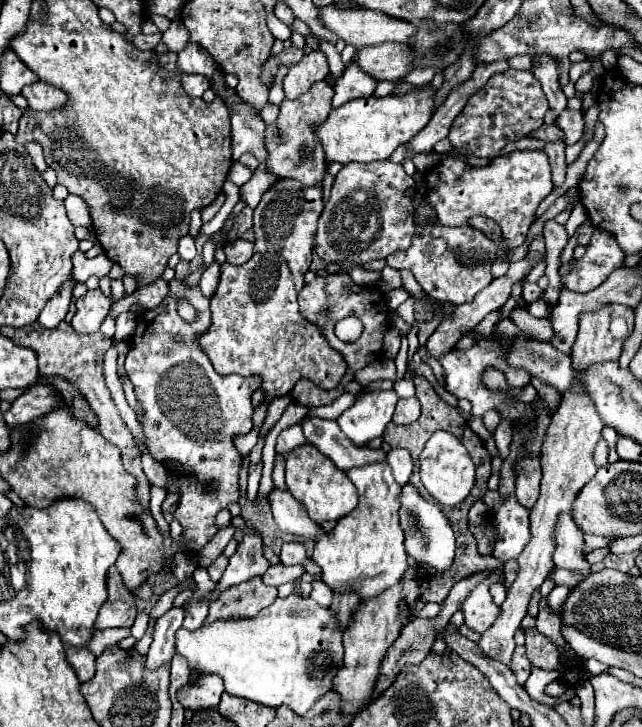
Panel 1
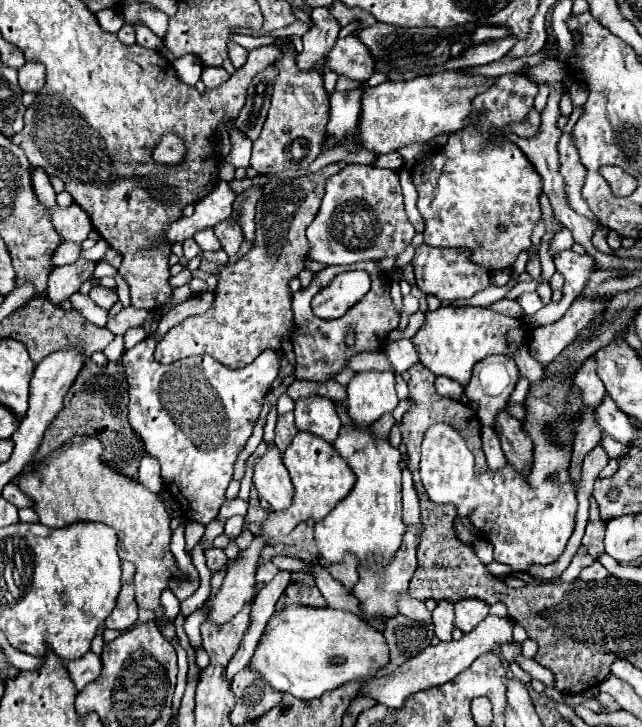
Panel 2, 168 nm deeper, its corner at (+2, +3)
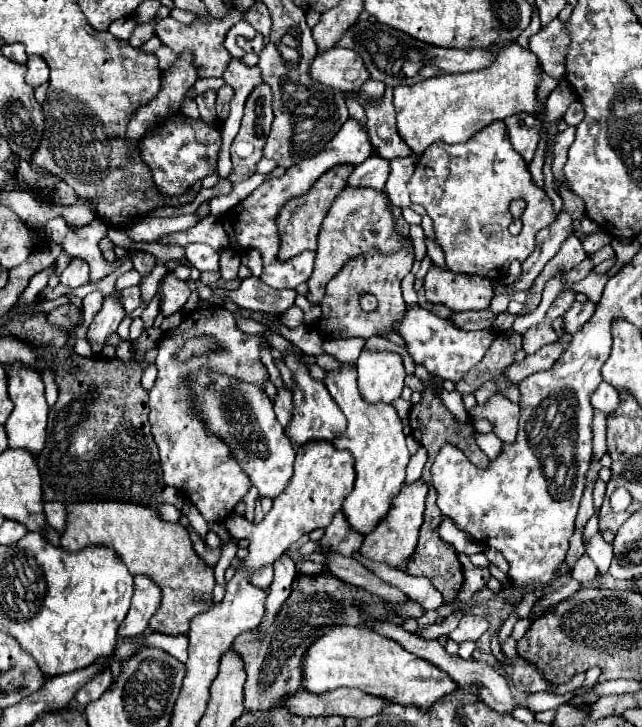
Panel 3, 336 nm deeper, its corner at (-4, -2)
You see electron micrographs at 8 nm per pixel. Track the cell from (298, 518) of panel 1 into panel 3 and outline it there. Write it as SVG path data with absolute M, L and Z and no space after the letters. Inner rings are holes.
M200 372L192 382L192 390L198 394L198 404L208 428L220 436L230 448L242 470L250 476L260 496L278 498L292 476L294 446L276 420L274 406L268 396L254 384L246 384L228 376L214 376ZM214 382L214 390L206 390L206 384ZM236 448L236 450L234 450Z

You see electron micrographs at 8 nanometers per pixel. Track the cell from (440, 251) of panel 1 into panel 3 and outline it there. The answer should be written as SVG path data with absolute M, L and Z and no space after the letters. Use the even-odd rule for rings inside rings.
M432 264L424 276L424 290L428 302L444 304L454 312L484 310L490 306L494 296L492 282L484 276L454 274L436 264Z

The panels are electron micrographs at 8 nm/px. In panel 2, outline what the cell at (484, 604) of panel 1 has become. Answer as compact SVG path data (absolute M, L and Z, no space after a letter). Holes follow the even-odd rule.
M464 599L464 603L456 603L454 605L454 611L456 611L456 621L454 621L454 627L456 629L460 629L462 633L468 633L470 629L474 629L480 621L476 621L476 619L480 619L482 615L486 617L488 615L488 605L486 603L480 603L478 599Z

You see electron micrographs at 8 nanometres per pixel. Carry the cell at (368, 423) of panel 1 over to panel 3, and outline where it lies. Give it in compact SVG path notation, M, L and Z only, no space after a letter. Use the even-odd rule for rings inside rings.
M362 352L356 360L358 390L368 404L392 404L404 388L402 356L394 352Z

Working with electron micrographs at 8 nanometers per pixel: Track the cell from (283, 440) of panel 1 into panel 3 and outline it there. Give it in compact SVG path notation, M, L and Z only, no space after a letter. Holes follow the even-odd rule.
M290 388L278 390L278 396L274 400L274 412L276 412L276 418L282 424L282 428L286 428L286 424L290 422L292 410L294 410L294 404L292 404L292 392L290 392Z

